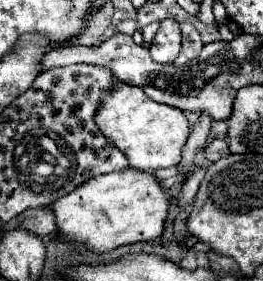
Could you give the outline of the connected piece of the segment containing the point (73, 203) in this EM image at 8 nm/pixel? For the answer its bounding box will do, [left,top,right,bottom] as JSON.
[53,168,171,252]

